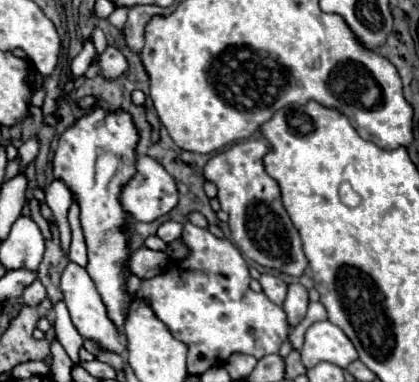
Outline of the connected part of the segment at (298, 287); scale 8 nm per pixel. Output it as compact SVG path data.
M301 283L289 285L289 293L283 303L283 311L287 313L291 327L295 327L295 325L299 325L299 321L303 321L303 317L307 313L307 305L309 305L307 289Z

